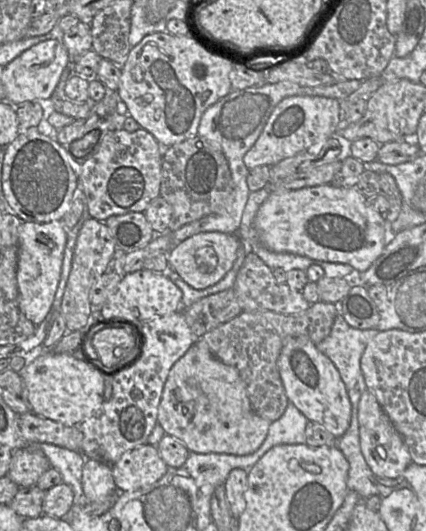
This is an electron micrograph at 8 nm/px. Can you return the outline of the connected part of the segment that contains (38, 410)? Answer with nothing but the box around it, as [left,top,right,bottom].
[17,352,104,426]

